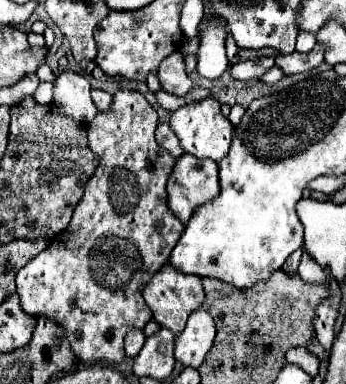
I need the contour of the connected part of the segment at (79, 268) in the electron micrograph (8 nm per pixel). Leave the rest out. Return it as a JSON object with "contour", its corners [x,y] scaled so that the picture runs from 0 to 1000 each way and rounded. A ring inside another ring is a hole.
{"contour":[[[355,232],[327,247],[315,289],[286,289],[251,326],[257,383],[286,409],[286,430],[269,461],[246,477],[246,503],[211,549],[199,591],[49,711],[61,805],[84,820],[147,826],[182,846],[223,935],[240,945],[321,951],[355,940],[361,872],[379,857],[413,857],[442,826],[436,805],[419,794],[413,753],[483,685],[494,648],[535,596],[535,586],[483,539],[477,477],[506,414],[448,367],[454,310],[454,289],[402,237]]]}

